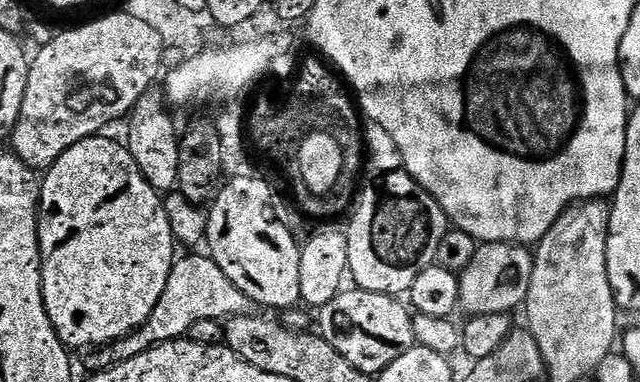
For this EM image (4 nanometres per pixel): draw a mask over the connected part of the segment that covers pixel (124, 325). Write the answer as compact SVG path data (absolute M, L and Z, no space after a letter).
M97 136L95 138L84 138L78 144L71 146L66 152L62 152L62 156L58 156L58 160L54 160L54 164L48 169L43 171L42 181L40 183L40 208L38 211L38 221L40 224L40 275L42 276L42 288L44 289L44 307L46 312L50 316L50 324L54 328L56 335L60 337L60 342L67 346L69 351L76 352L76 350L87 351L89 348L99 348L102 346L109 346L114 340L118 340L122 336L132 334L142 324L146 324L146 320L150 316L150 312L154 312L154 304L158 304L158 300L162 300L162 292L166 292L166 280L170 280L170 272L172 266L175 264L178 257L178 243L175 238L172 237L170 228L170 222L166 218L166 212L164 211L164 203L161 195L153 186L148 183L142 176L142 172L138 168L138 164L132 158L132 154L128 151L127 145L115 142L112 138L104 138L105 136Z

